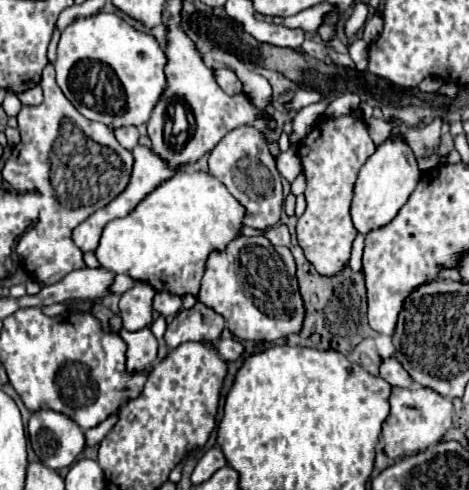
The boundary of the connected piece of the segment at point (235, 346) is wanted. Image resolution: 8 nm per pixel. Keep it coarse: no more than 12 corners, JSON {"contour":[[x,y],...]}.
{"contour":[[222,338],[218,354],[230,362],[244,352],[242,342],[236,338]]}

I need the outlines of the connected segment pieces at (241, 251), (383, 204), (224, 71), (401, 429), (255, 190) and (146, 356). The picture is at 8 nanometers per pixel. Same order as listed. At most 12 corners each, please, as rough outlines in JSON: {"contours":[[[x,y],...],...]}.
{"contours":[[[264,236],[212,252],[198,300],[240,340],[300,332],[294,256]],[[402,134],[386,138],[360,168],[356,230],[388,224],[418,180]],[[228,68],[214,72],[226,94],[240,94],[242,84]],[[392,388],[382,428],[390,458],[426,450],[452,428],[452,400]],[[238,126],[208,166],[246,208],[246,226],[280,220],[282,178],[258,128]],[[150,328],[122,330],[128,374],[148,372],[158,358]]]}

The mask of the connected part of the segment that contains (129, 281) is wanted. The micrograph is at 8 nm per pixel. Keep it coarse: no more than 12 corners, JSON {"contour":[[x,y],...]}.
{"contour":[[116,275],[110,287],[111,294],[123,294],[136,280]]}

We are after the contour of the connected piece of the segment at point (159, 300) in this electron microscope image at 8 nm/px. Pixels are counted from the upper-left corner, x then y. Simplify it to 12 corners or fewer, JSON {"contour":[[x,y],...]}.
{"contour":[[156,292],[152,306],[162,316],[174,316],[182,298]]}

